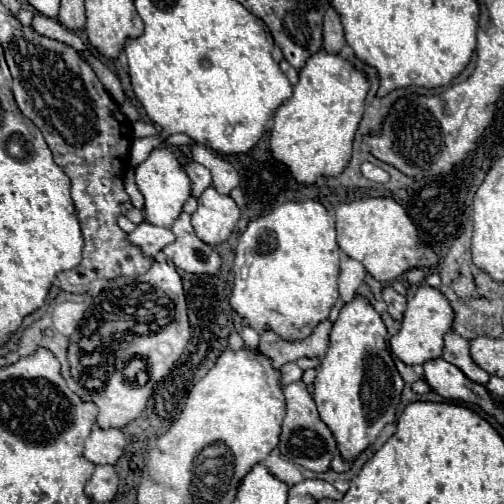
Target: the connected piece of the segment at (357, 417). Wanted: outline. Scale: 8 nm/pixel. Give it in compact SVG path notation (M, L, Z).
M354 296L344 304L332 326L330 348L320 362L314 380L314 402L320 418L332 430L344 460L354 460L364 452L384 426L396 418L396 406L400 404L404 382L386 346L386 334L380 314L364 296Z

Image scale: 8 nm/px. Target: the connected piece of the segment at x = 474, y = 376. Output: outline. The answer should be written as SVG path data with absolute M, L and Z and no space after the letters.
M448 332L444 336L444 354L442 358L450 364L454 364L456 368L460 368L464 372L464 376L468 376L472 382L486 386L490 380L490 374L486 374L482 368L478 368L472 358L470 358L470 346L468 340L460 338L456 332Z

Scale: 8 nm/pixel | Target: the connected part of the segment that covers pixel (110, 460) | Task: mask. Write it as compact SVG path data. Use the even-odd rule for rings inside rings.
M94 428L86 440L84 456L92 464L116 464L116 460L124 454L126 436L120 428Z

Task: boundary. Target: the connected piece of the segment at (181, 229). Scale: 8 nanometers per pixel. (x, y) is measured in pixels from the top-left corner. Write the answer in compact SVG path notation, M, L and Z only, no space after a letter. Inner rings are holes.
M182 212L178 220L172 224L172 232L176 234L176 242L168 244L164 248L164 254L176 268L184 272L208 274L208 276L214 276L220 272L220 266L222 266L220 254L210 244L204 244L196 236L190 224L190 214Z

